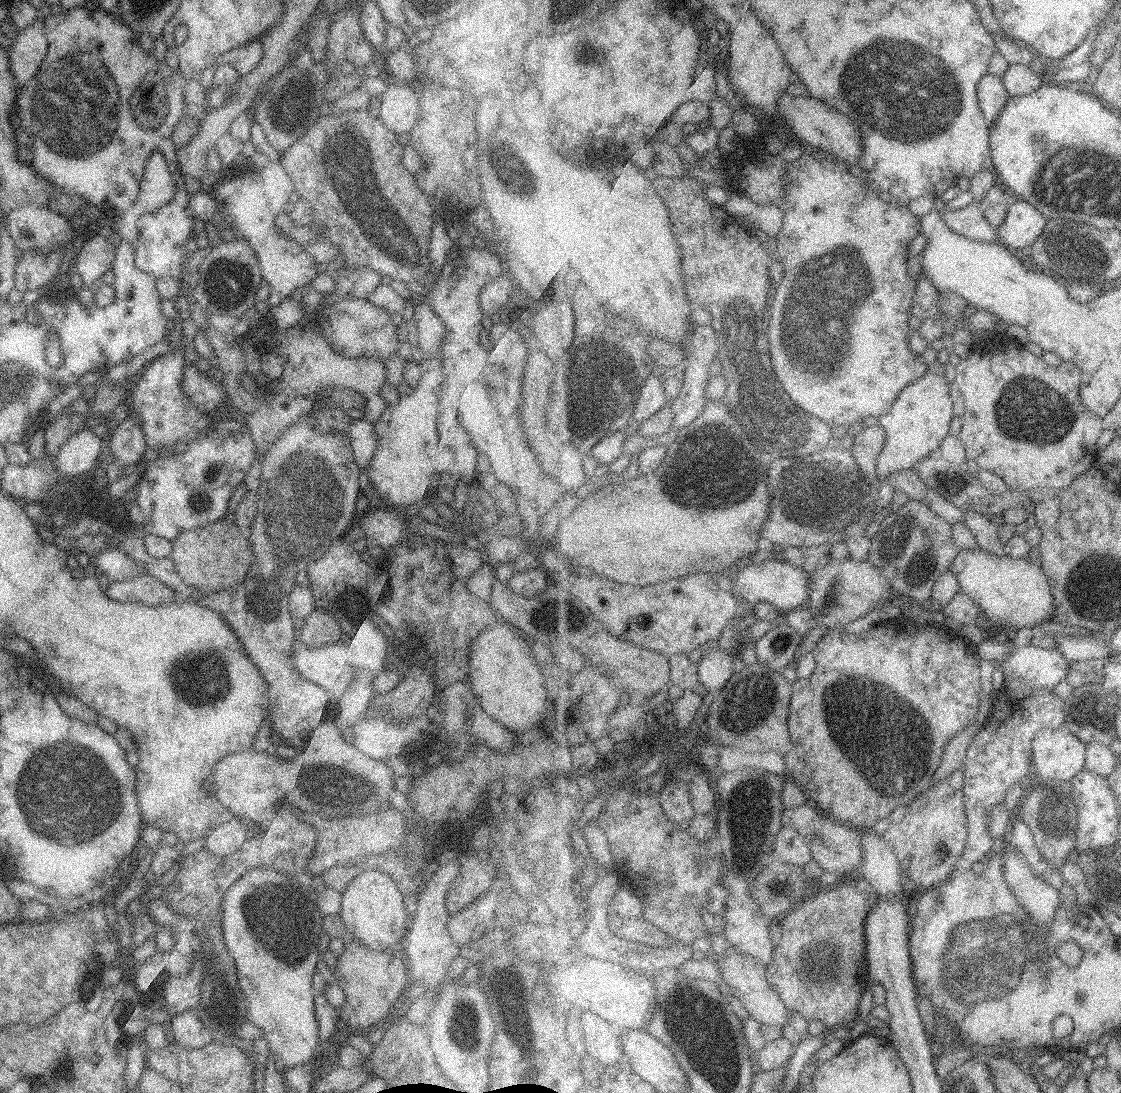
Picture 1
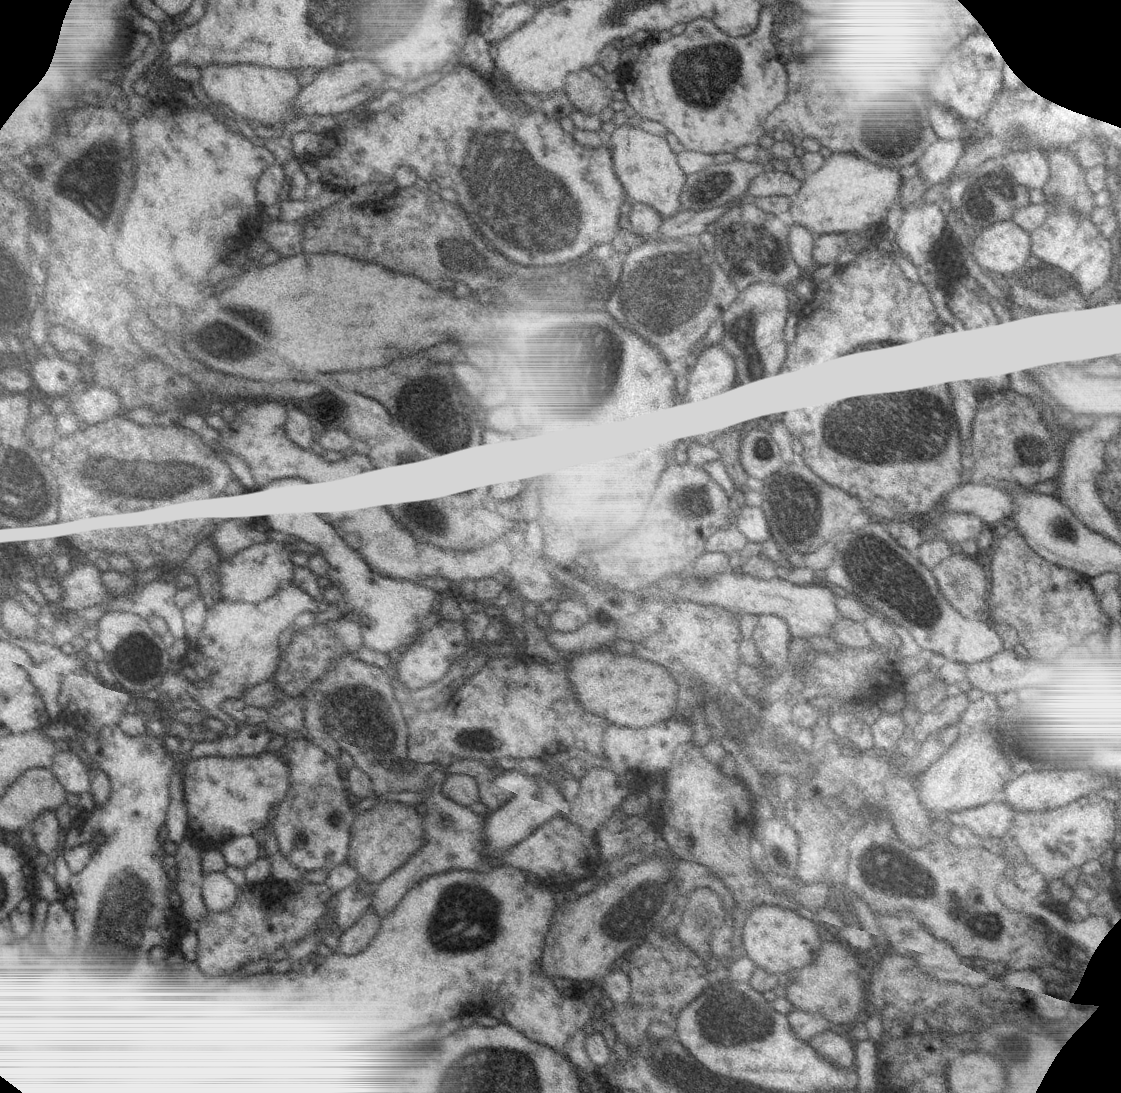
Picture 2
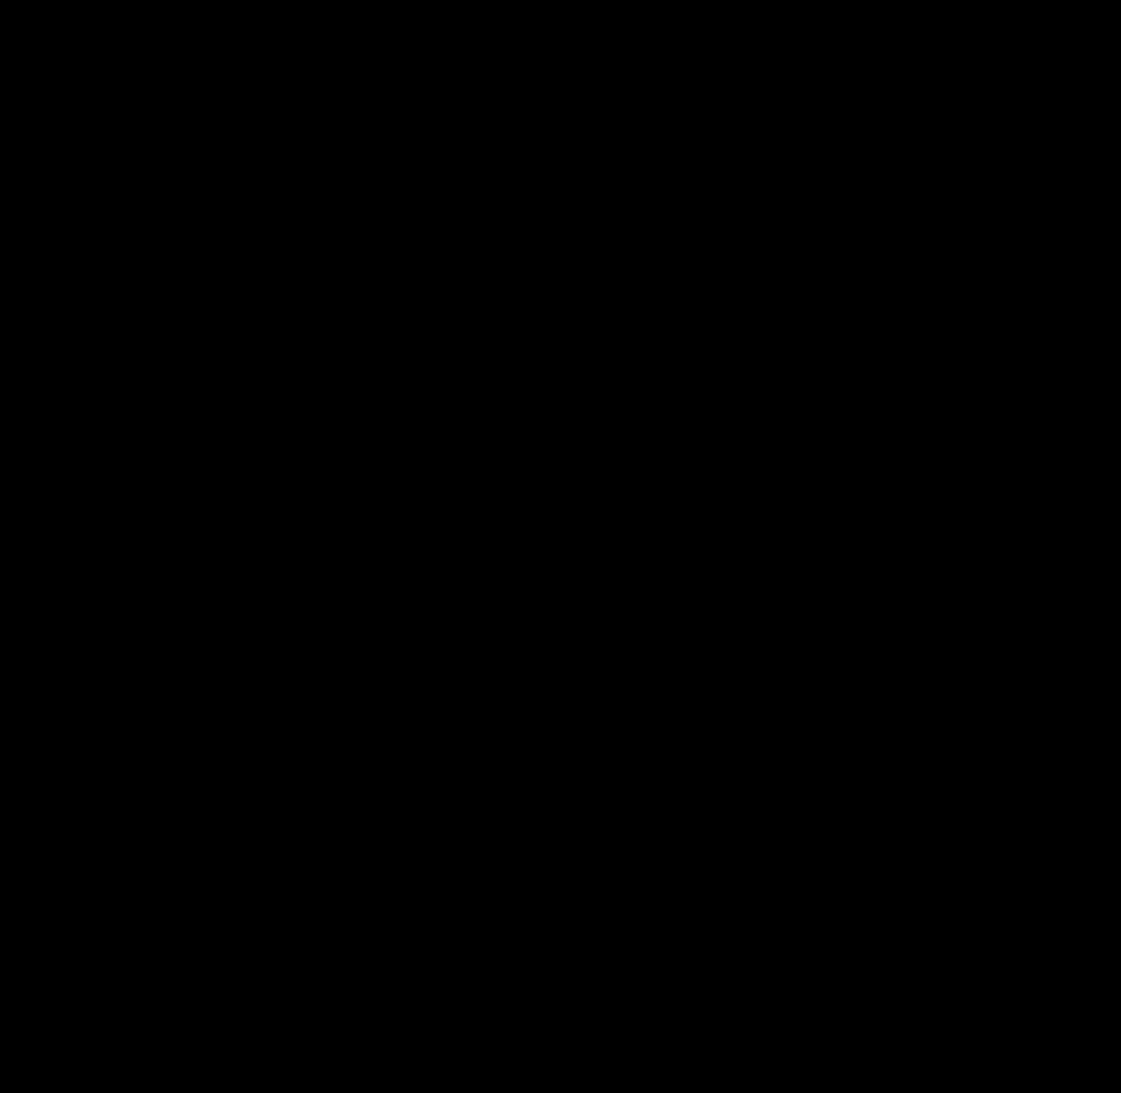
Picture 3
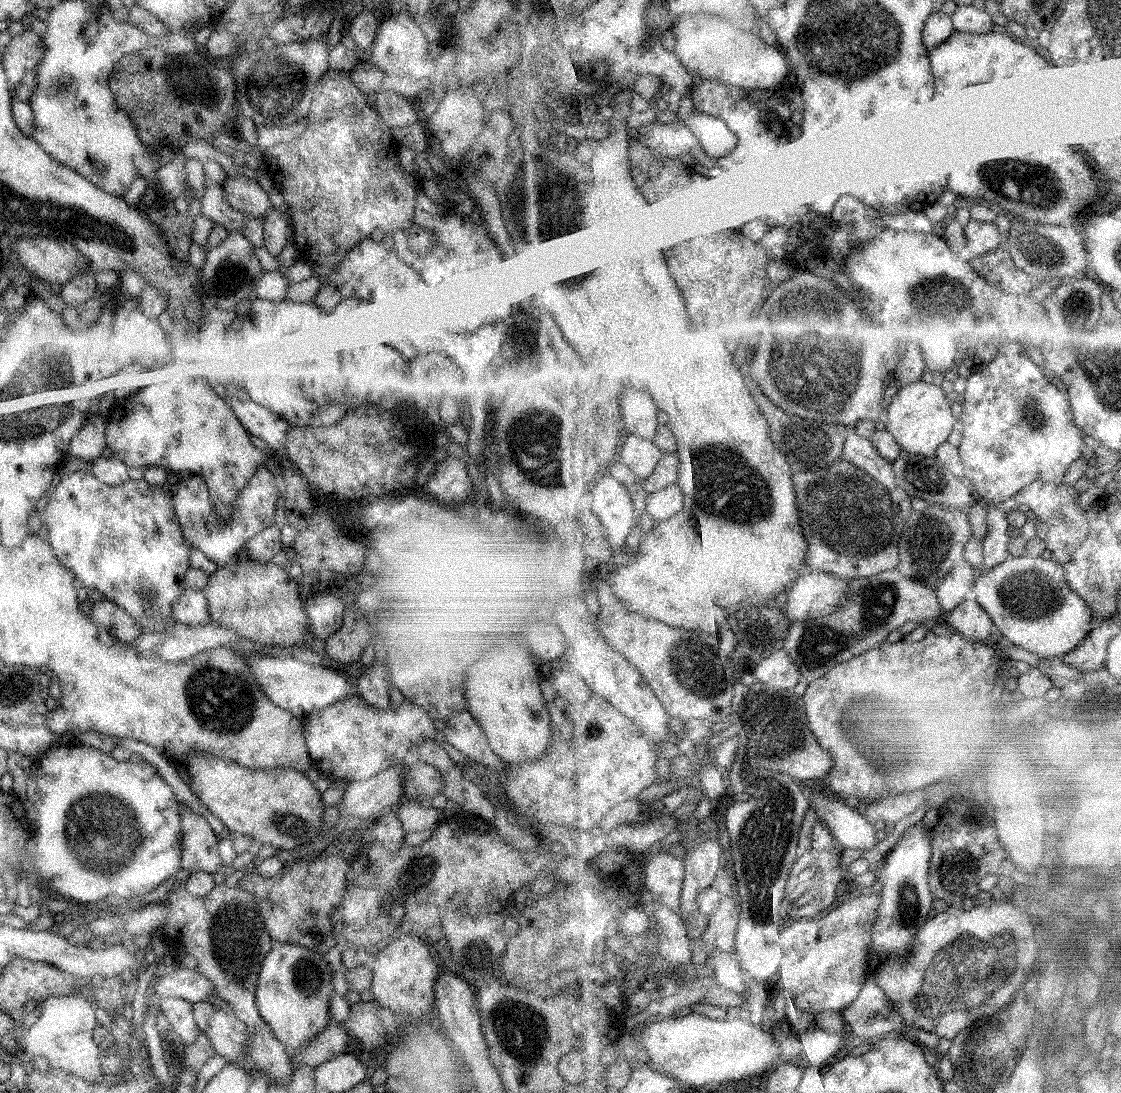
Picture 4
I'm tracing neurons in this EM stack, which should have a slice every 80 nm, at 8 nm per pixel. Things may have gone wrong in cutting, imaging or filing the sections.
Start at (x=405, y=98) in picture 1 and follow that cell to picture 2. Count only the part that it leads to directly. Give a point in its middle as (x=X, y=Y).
(x=91, y=405)

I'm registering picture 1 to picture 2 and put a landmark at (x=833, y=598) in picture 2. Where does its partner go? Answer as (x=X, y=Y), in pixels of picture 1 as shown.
(x=699, y=786)

